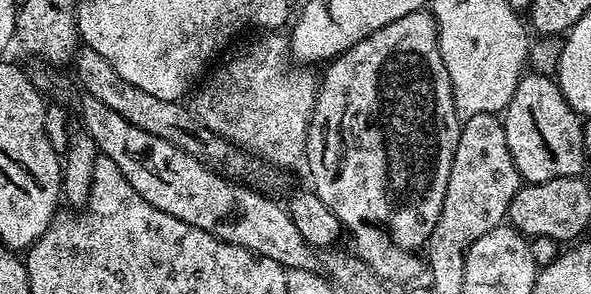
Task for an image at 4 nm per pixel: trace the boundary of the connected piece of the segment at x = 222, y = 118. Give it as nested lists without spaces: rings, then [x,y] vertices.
[[[265,30],[254,36],[257,37],[247,41],[230,60],[222,59],[216,65],[218,68],[214,67],[204,77],[203,83],[192,93],[193,101],[188,101],[187,107],[199,123],[207,126],[207,130],[229,140],[250,156],[281,170],[293,168],[302,163],[306,153],[309,120],[317,101],[319,76],[312,72],[312,67],[292,68],[289,65],[288,35],[277,30]]]

